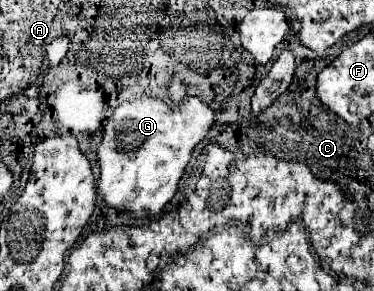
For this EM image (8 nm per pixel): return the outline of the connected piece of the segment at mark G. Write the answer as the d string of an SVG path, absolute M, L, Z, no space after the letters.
M196 96L176 106L160 98L140 98L120 104L112 120L104 126L104 138L98 148L98 192L104 196L106 204L136 216L158 214L176 194L192 150L214 126L214 118L216 112Z

